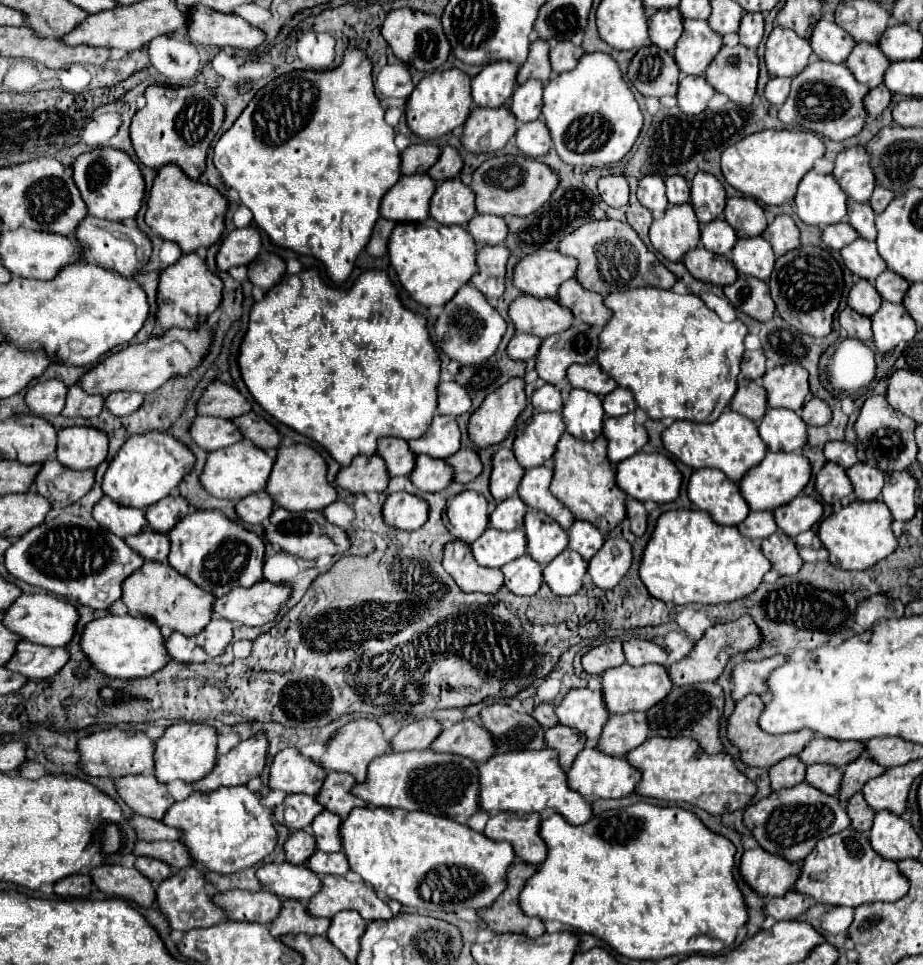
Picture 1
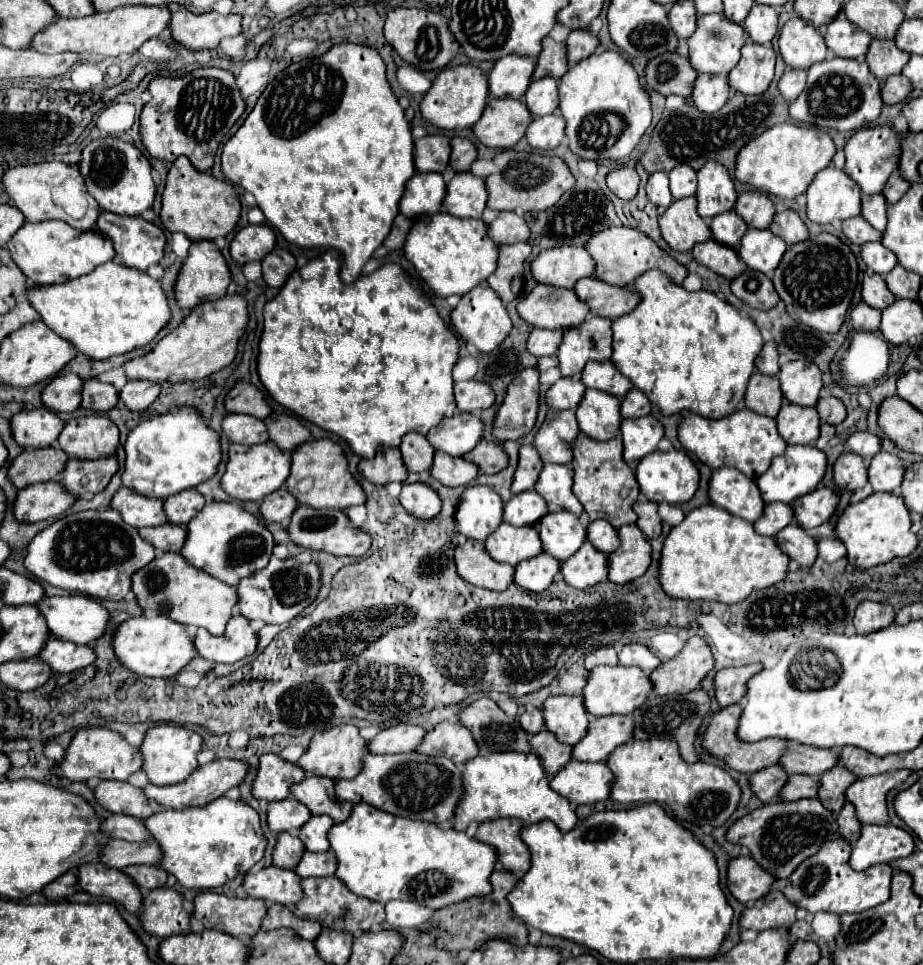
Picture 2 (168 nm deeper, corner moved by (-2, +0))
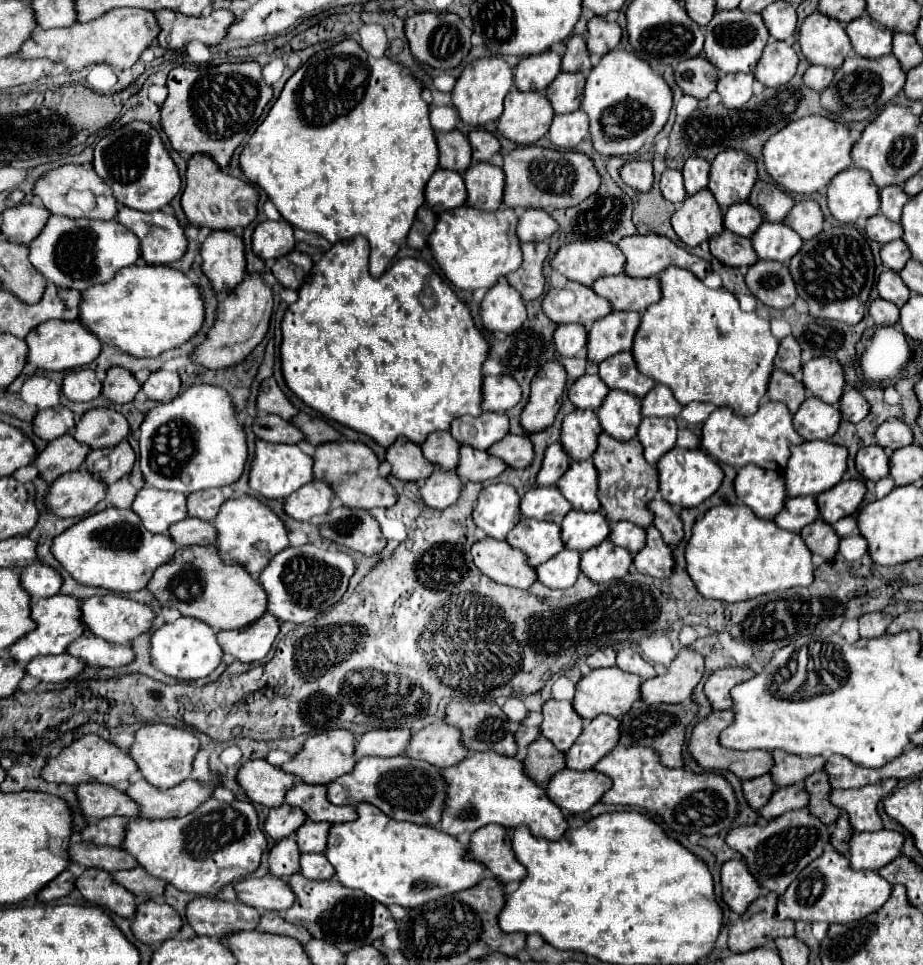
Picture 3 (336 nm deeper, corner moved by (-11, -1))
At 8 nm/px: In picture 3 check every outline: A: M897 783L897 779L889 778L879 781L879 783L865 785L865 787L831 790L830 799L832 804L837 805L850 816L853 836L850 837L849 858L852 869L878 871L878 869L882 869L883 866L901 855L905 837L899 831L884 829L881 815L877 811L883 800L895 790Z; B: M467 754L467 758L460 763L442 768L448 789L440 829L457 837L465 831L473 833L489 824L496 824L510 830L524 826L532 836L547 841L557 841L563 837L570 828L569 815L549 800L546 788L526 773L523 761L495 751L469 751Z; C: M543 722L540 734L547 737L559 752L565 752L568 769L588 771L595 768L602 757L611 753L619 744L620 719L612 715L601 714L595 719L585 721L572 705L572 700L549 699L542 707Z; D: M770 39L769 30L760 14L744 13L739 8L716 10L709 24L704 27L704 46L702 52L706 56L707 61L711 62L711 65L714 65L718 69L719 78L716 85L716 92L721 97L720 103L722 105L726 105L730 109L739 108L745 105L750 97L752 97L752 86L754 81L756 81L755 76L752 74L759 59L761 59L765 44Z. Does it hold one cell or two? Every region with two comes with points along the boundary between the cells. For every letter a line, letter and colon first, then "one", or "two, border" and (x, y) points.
A: two, border (883, 828), (874, 831), (853, 831)
B: one
C: two, border (585, 721), (582, 731), (566, 752)
D: two, border (719, 74), (733, 72), (749, 72), (751, 74)

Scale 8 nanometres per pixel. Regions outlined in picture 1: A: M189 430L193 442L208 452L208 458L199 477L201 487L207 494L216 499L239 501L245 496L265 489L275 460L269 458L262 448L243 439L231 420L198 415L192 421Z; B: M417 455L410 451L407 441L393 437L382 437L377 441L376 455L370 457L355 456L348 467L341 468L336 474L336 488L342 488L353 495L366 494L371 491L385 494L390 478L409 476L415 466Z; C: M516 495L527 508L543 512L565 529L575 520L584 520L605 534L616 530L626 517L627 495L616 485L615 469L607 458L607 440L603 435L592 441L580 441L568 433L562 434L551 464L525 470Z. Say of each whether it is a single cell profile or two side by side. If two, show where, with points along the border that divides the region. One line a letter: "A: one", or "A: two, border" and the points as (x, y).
A: two, border (242, 439), (225, 446), (208, 453)
B: two, border (376, 455), (384, 462), (385, 470), (390, 477)
C: two, border (551, 463), (552, 476), (548, 487), (549, 492), (569, 510), (575, 519)

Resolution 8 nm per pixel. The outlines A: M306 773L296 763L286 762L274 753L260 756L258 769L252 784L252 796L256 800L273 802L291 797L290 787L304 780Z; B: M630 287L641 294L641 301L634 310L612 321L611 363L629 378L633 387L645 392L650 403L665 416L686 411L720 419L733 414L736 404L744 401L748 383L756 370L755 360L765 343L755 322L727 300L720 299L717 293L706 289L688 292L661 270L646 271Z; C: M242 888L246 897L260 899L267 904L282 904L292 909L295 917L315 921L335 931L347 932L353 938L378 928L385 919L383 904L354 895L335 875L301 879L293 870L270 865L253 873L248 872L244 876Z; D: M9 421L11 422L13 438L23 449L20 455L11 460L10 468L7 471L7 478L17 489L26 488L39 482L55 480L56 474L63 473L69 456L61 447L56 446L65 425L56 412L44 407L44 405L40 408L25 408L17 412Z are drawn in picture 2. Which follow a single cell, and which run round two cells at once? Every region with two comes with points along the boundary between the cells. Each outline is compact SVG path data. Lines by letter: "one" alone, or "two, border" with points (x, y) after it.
A: one
B: one
C: two, border (301, 879), (299, 885), (302, 895), (292, 906), (292, 909)
D: two, border (55, 446), (26, 447), (23, 449)

